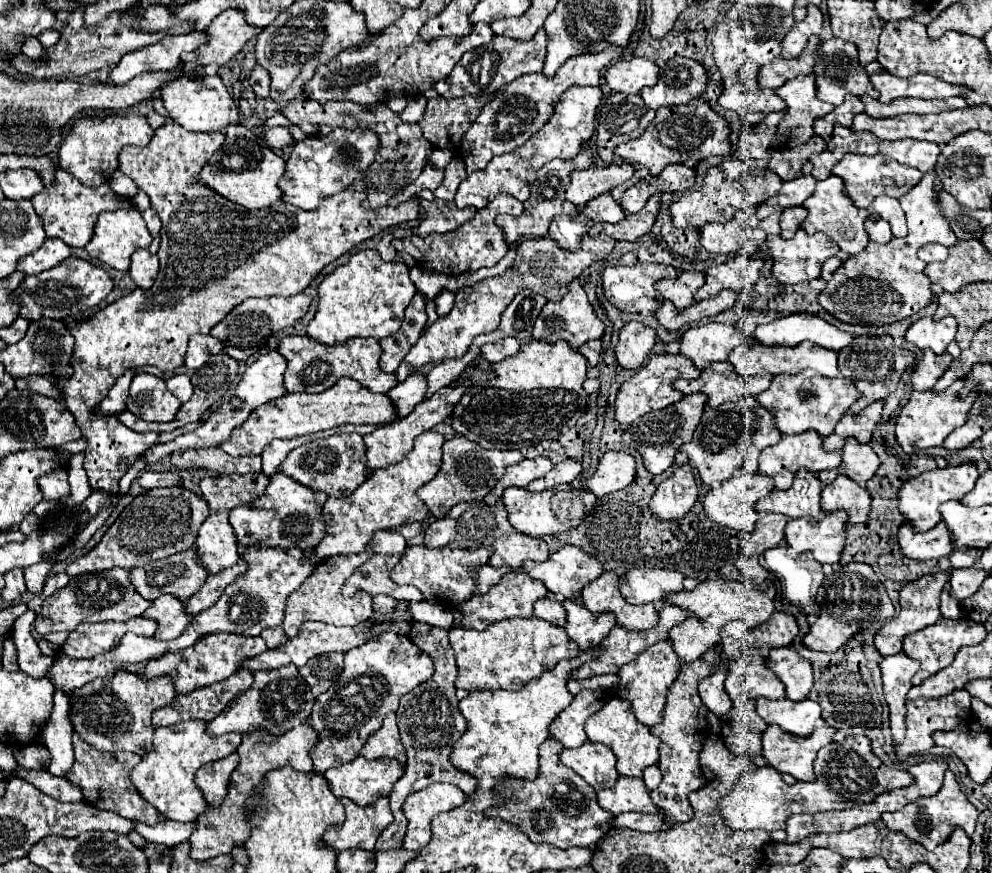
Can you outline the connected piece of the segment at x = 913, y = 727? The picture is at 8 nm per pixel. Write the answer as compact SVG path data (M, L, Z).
M965 689L955 690L938 699L918 698L918 700L910 700L906 704L906 708L908 708L908 712L906 712L908 732L906 732L904 742L895 746L896 756L901 761L912 754L918 754L918 752L924 752L924 750L932 748L932 732L950 730L950 728L958 726L962 720L966 720L972 714L971 696Z

